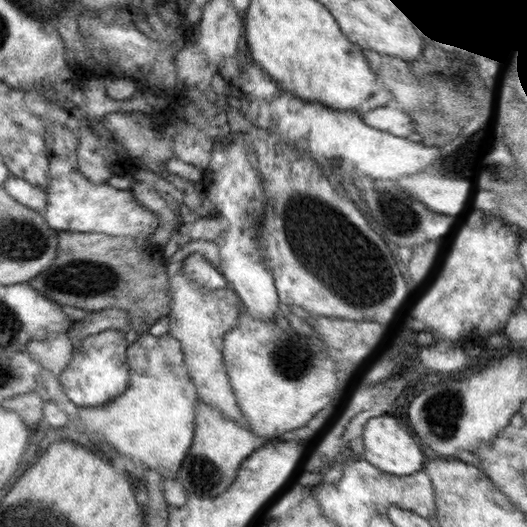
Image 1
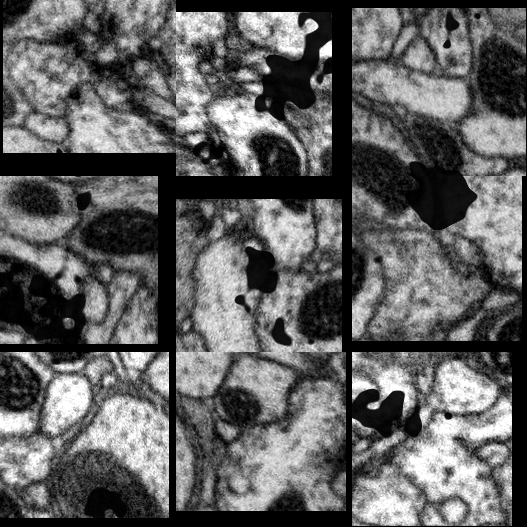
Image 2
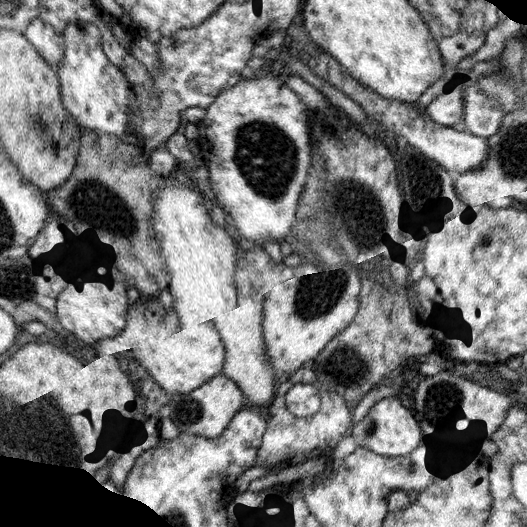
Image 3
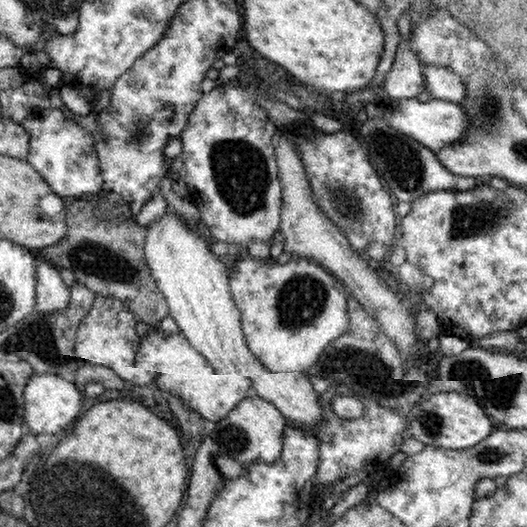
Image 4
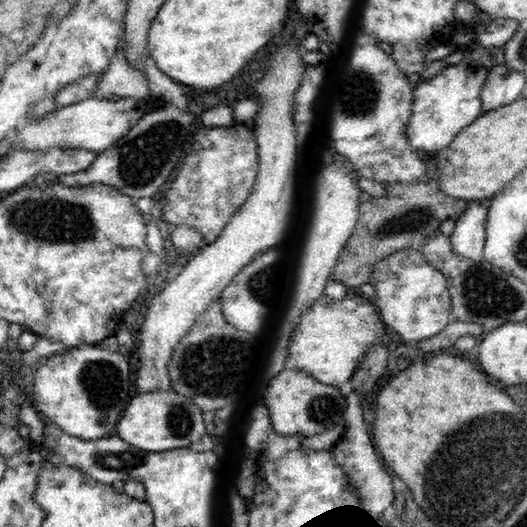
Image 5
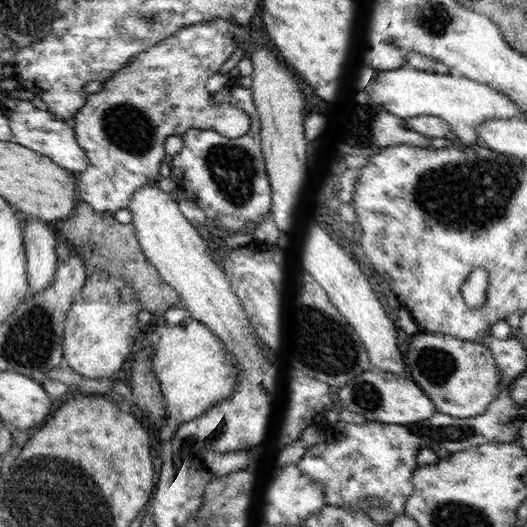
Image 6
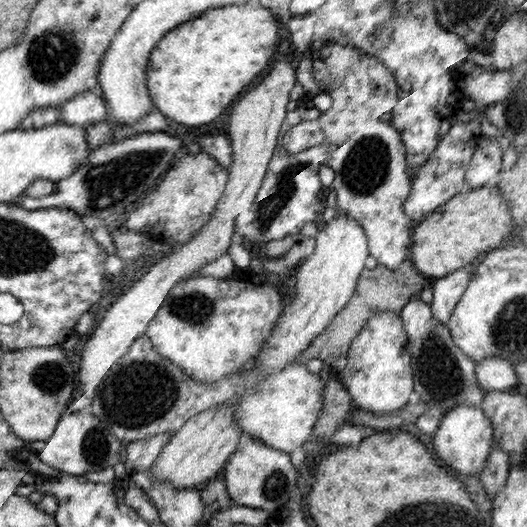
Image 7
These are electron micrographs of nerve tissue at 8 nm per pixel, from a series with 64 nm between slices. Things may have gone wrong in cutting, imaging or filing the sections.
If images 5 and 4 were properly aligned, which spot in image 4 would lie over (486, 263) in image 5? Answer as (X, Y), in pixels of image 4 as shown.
(35, 311)

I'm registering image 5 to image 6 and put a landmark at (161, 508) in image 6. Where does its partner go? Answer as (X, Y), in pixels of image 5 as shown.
(381, 486)

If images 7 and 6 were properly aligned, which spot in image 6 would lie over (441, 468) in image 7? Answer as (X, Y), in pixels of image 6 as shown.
(49, 423)

